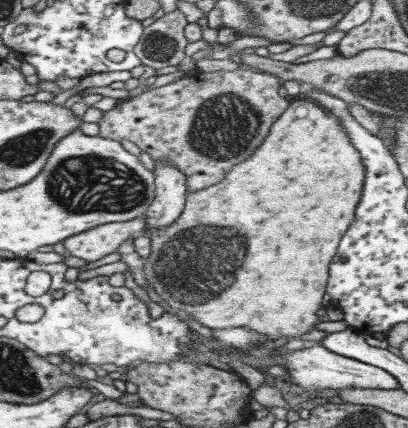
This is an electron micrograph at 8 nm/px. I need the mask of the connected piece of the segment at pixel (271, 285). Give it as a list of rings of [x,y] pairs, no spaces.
[[[310,99],[294,100],[272,124],[262,145],[257,147],[248,159],[234,165],[220,183],[187,194],[185,208],[172,225],[160,229],[146,228],[144,230],[151,239],[151,252],[145,259],[143,269],[145,278],[156,293],[172,307],[173,311],[195,319],[204,327],[212,330],[248,328],[253,332],[264,334],[267,340],[275,340],[279,337],[304,338],[305,333],[312,330],[314,325],[322,320],[316,316],[316,311],[321,308],[322,299],[326,293],[328,265],[338,249],[338,241],[342,233],[346,233],[346,229],[350,227],[354,219],[354,211],[362,197],[364,176],[366,176],[366,169],[364,169],[361,155],[354,144],[351,144],[340,120]]]

